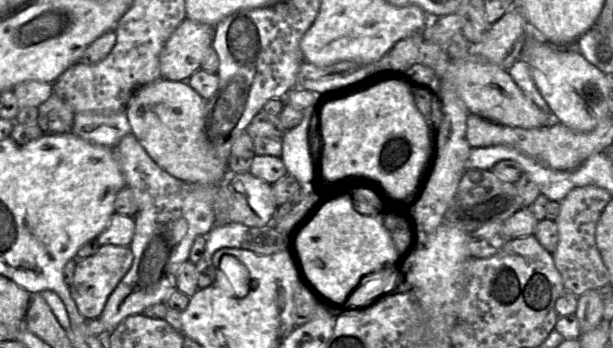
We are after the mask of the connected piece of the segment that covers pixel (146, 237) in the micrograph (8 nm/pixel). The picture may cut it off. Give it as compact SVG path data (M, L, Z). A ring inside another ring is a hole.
M191 194L161 196L135 216L135 232L130 250L133 262L110 294L98 319L112 332L128 316L141 314L151 305L166 302L176 290L176 277L180 266L188 260L193 241L199 235L206 236L215 226L215 215L211 206Z

